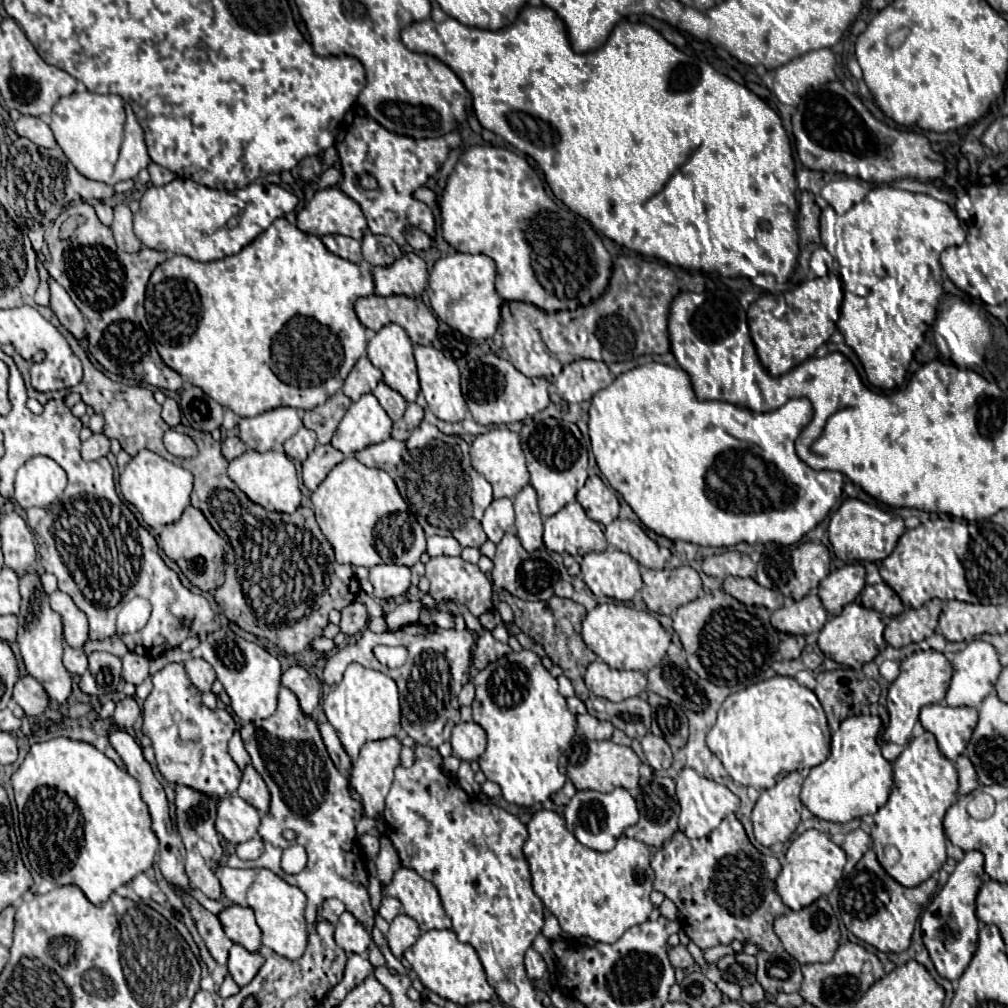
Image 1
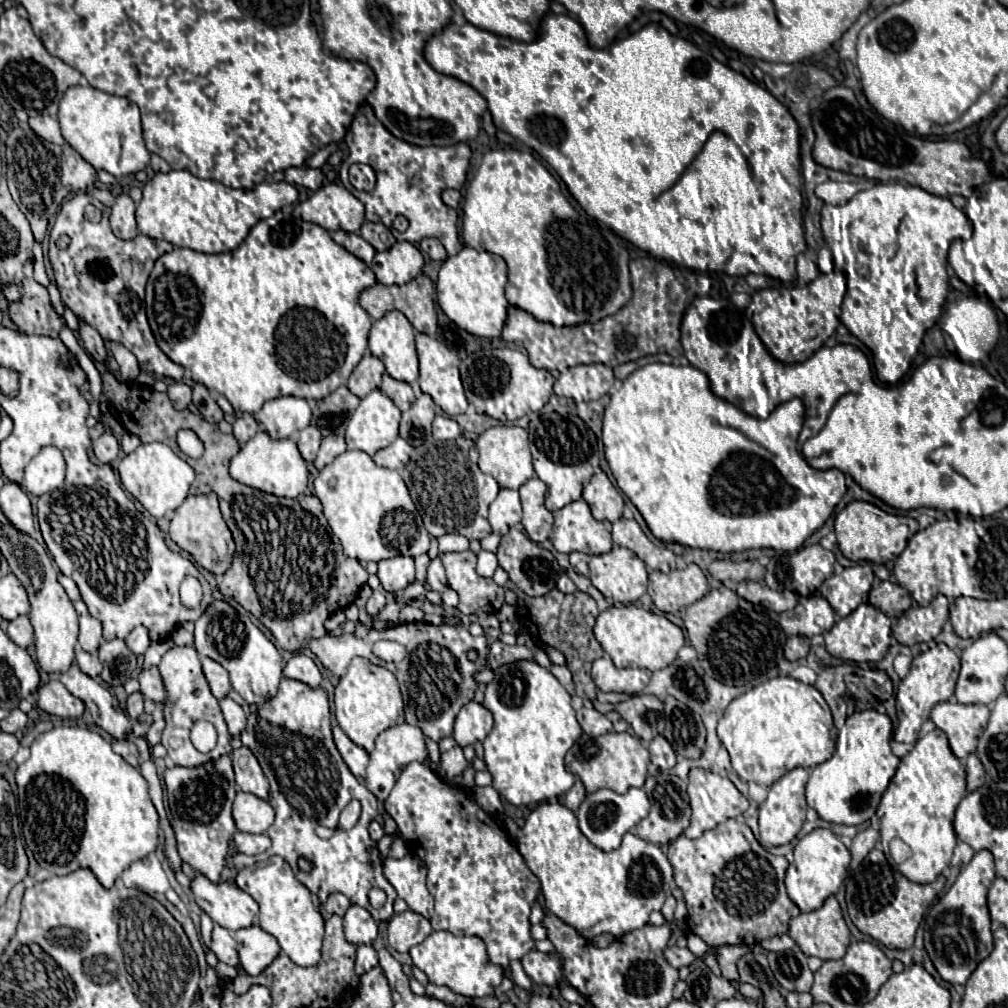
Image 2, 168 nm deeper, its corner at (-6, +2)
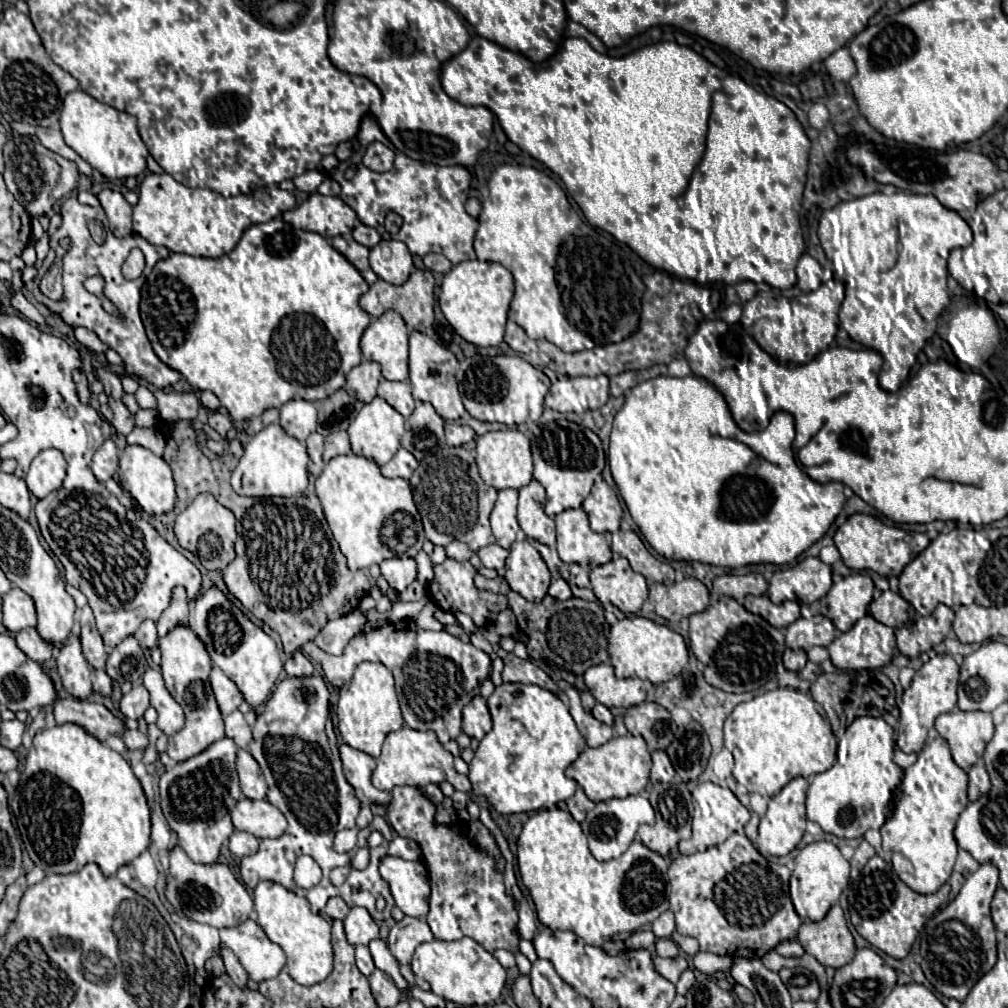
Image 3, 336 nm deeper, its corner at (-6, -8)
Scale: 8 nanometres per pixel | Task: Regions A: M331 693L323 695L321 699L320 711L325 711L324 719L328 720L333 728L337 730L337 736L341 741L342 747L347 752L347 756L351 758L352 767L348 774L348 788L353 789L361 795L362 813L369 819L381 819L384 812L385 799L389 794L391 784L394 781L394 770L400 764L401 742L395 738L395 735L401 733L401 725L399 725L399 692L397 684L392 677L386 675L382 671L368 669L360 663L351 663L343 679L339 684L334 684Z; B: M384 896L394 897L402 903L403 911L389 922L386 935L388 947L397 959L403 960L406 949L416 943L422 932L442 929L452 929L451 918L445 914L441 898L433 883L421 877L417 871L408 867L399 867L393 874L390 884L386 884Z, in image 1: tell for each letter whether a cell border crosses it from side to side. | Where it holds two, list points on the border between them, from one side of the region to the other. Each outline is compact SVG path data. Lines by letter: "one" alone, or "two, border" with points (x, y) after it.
A: two, border (394, 737), (368, 740), (360, 747), (353, 762)
B: two, border (403, 911), (416, 922), (421, 932)

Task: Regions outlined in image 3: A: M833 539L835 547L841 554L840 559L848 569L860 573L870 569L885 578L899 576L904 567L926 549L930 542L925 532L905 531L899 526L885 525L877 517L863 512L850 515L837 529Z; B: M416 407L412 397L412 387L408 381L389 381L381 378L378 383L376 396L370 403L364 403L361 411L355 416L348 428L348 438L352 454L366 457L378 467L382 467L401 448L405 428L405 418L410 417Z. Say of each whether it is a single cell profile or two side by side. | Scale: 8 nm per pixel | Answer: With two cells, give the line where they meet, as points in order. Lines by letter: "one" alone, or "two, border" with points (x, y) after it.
A: one
B: two, border (376, 396), (384, 398), (404, 418)

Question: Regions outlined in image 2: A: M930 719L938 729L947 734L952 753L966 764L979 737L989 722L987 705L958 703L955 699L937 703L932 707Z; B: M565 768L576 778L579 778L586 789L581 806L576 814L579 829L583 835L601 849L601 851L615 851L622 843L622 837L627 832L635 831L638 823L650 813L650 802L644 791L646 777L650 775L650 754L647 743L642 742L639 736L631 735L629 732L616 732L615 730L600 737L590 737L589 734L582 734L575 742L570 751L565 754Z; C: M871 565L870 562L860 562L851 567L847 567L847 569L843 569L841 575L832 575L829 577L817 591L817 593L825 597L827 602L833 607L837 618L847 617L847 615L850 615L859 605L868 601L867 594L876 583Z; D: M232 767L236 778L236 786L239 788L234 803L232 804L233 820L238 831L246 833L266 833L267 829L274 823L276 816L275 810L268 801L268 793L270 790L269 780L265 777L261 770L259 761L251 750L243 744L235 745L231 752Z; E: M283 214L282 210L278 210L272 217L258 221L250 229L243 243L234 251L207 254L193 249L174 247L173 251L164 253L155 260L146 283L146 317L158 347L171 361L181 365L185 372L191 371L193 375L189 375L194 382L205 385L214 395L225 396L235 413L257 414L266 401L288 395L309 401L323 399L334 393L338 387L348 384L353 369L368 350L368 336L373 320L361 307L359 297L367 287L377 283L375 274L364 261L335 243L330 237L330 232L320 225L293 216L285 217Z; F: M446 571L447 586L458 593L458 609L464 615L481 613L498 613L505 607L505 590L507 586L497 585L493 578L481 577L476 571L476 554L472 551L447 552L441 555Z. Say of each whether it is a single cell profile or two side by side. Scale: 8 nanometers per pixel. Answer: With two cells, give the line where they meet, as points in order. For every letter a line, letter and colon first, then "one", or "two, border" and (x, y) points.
A: one
B: two, border (643, 788), (631, 786), (620, 793), (604, 787), (586, 792)
C: one
D: two, border (239, 790), (252, 792), (256, 796), (267, 800)
E: one
F: one

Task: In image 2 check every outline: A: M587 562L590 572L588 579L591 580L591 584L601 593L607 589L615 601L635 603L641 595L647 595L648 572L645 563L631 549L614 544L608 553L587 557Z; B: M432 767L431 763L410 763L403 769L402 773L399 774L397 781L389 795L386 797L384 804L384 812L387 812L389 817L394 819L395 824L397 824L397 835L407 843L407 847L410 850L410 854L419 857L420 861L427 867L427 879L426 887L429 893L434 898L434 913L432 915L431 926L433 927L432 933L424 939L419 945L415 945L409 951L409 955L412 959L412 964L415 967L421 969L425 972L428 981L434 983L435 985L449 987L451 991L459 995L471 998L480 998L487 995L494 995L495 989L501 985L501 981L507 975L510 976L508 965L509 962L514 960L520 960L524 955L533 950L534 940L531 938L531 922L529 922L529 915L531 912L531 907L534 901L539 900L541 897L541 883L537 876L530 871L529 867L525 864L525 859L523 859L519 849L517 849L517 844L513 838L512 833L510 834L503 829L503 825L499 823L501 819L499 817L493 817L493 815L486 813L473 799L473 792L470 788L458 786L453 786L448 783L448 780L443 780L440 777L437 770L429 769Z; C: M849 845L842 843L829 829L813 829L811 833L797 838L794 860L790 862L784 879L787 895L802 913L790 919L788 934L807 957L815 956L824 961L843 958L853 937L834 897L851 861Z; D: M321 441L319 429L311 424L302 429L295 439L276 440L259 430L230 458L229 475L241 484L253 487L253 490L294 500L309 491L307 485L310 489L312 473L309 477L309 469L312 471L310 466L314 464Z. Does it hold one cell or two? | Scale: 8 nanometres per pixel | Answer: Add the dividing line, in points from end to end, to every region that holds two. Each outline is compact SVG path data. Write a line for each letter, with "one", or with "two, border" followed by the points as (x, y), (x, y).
A: one
B: two, border (434, 930), (448, 930), (457, 935), (477, 935), (483, 941), (490, 959), (506, 974)
C: two, border (833, 896), (830, 895), (819, 908), (802, 912)
D: two, border (295, 439), (300, 455), (309, 466)

